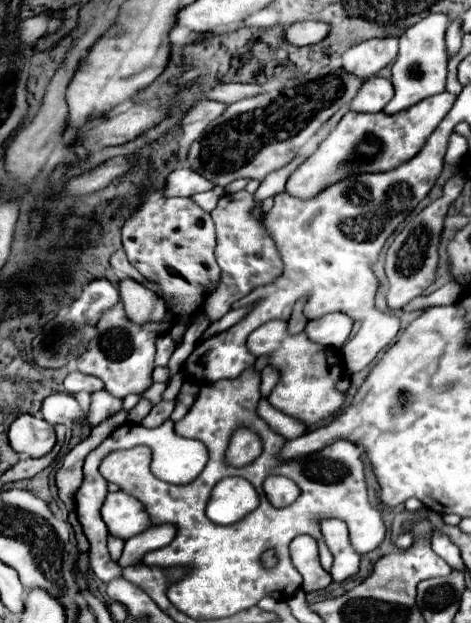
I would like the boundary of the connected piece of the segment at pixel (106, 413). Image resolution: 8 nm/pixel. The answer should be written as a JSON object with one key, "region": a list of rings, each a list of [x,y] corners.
{"region":[[[99,390],[91,394],[91,408],[89,408],[89,422],[91,426],[97,426],[101,420],[109,418],[111,414],[119,412],[123,408],[123,400],[115,398],[113,394],[107,394],[107,390]]]}

